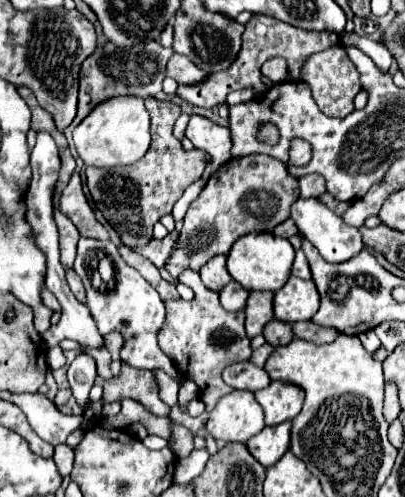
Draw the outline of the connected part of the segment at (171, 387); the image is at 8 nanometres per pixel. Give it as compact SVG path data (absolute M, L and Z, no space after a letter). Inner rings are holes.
M157 370L157 372L155 372L155 376L157 376L159 396L161 396L161 400L163 400L165 404L169 404L169 406L175 406L175 404L177 404L179 384L177 384L173 378L169 378L163 370Z

